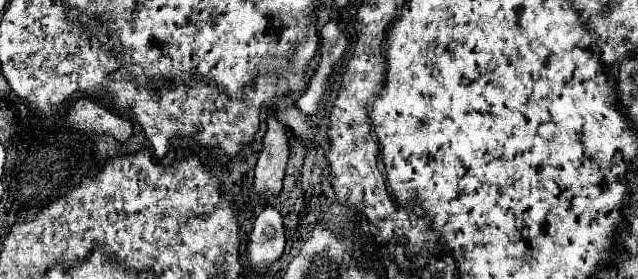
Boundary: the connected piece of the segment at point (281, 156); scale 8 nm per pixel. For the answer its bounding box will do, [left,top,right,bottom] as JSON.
[255,116,289,198]

